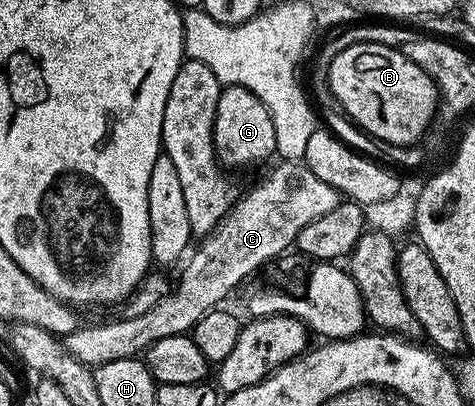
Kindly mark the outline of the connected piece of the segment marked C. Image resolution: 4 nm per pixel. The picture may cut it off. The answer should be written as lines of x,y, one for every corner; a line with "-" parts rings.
283,161
278,164
252,191
247,191
236,200
227,215
213,228
208,235
202,236
199,248
190,252
189,258
182,264
183,272
179,275
179,284
172,286
167,296
153,309
149,309
141,317
124,319
116,317
112,323
97,323
93,327
81,325
78,330
62,336
61,342
67,352
77,361
92,369
118,359
134,359
142,356
151,343
161,341
161,337
186,335
191,328
205,317
205,313
216,310
219,303
238,283
243,283
258,267
270,264
280,255
290,252
295,247
295,238
305,225
317,221
317,217
325,217
325,213
333,213
341,202
341,191
321,181
303,161

